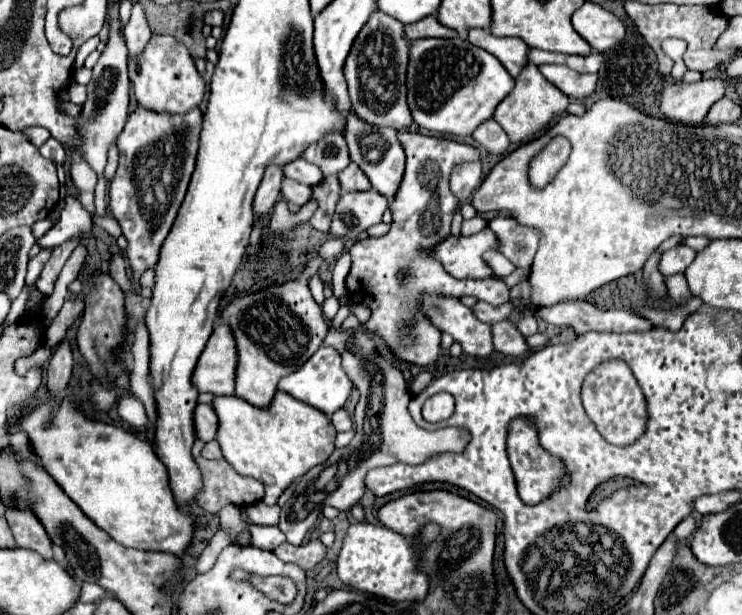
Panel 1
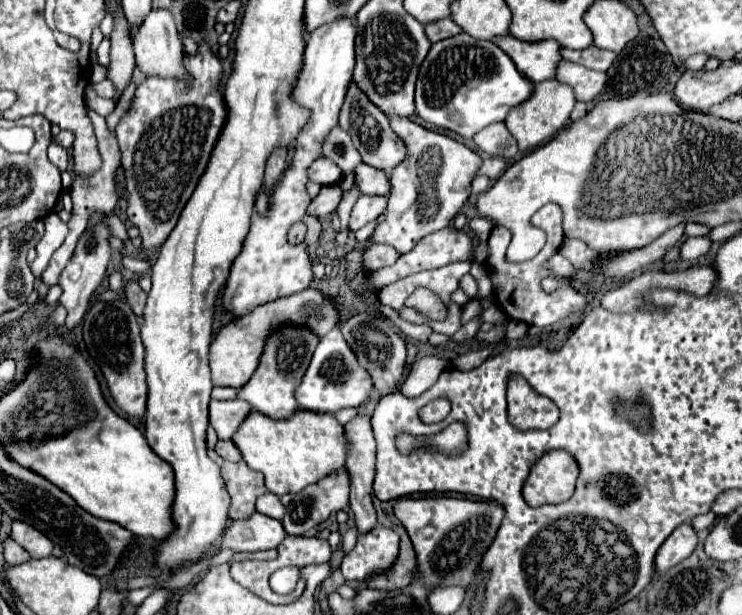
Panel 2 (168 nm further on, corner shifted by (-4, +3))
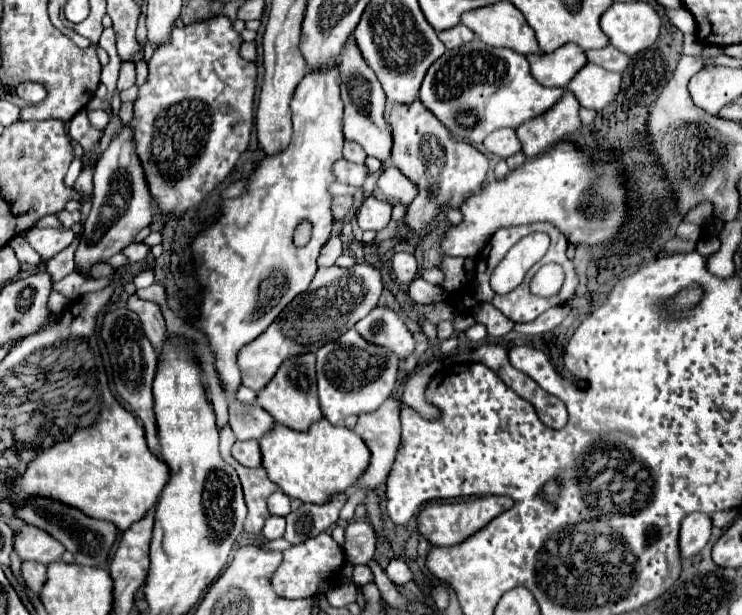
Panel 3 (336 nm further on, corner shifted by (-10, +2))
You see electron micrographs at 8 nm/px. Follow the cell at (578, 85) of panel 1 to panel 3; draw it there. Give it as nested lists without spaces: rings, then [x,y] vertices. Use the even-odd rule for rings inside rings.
[[[588,62],[576,72],[576,78],[568,82],[568,90],[578,98],[580,106],[602,110],[620,92],[620,80],[622,80],[620,74],[608,72]]]

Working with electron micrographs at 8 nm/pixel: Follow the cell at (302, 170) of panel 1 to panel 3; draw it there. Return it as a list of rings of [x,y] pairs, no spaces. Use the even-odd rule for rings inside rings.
[[[338,160],[332,166],[332,174],[336,182],[350,184],[350,186],[362,186],[366,180],[366,166],[364,164],[352,164],[348,160]]]

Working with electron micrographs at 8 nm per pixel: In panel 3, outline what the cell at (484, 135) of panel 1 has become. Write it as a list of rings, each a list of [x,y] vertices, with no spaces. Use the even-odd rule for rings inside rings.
[[[498,128],[496,132],[488,134],[484,140],[484,146],[488,152],[498,154],[502,158],[514,156],[522,150],[522,144],[520,144],[520,140],[512,128]]]

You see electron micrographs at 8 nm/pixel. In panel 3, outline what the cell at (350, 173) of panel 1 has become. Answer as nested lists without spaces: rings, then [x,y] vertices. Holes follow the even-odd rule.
[[[386,166],[384,172],[378,178],[378,184],[372,192],[376,198],[390,202],[390,204],[410,204],[416,196],[416,186],[396,168],[396,166]]]

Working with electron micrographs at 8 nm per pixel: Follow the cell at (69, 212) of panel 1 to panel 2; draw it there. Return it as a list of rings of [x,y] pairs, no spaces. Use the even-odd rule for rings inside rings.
[[[50,215],[46,219],[46,223],[48,223],[48,227],[46,227],[46,233],[44,233],[42,241],[38,243],[36,259],[30,263],[30,269],[32,269],[34,277],[40,277],[42,271],[48,267],[48,261],[50,261],[52,253],[62,245],[62,241],[66,237],[66,231],[68,231],[64,227],[64,223],[58,217],[54,217],[54,215]]]

